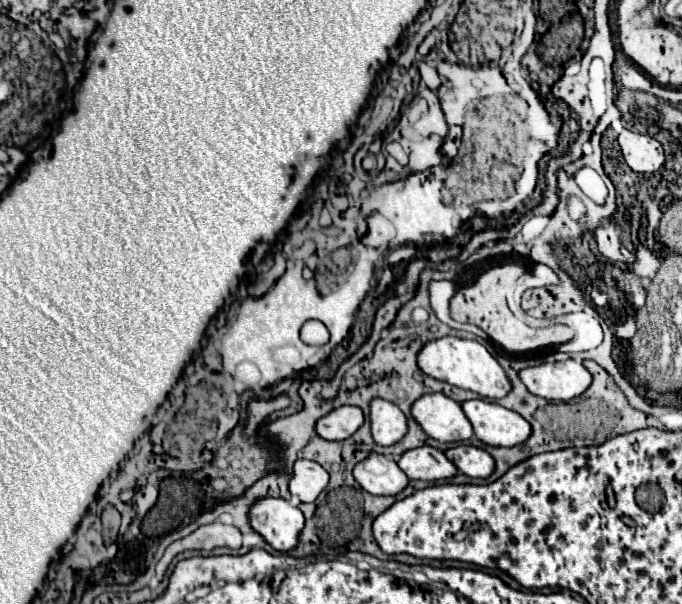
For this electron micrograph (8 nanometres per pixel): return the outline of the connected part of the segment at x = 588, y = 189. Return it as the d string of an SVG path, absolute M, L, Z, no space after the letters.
M582 167L576 173L576 183L580 185L580 189L596 203L596 205L604 205L606 197L608 197L608 187L604 185L602 177L590 169L590 167Z

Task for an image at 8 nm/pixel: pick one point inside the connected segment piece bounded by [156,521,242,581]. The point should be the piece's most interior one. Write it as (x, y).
(209, 537)

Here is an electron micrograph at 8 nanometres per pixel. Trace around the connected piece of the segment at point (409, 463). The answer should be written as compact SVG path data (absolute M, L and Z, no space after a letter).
M434 447L410 449L402 455L398 465L410 479L422 479L422 481L450 479L458 473L458 467L452 461L448 461L448 457L442 451Z

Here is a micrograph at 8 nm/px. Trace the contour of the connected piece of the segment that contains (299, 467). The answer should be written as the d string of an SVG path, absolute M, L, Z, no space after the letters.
M298 459L294 465L294 475L290 479L290 493L302 503L312 503L328 487L328 481L330 475L322 465Z

